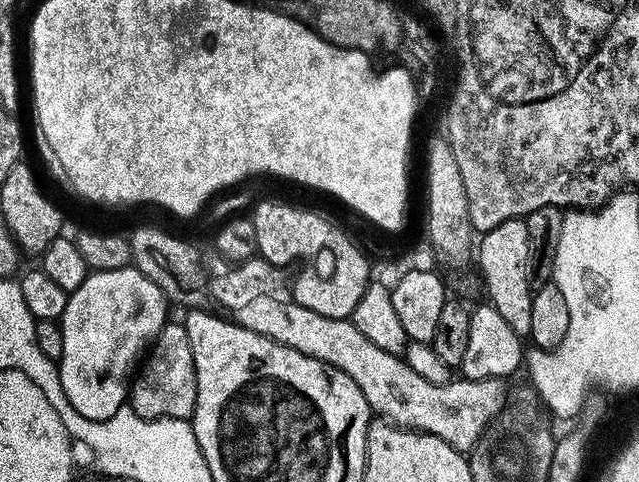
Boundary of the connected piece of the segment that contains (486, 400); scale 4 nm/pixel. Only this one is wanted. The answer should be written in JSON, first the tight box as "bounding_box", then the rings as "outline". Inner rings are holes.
{"bounding_box":[232,298,504,449],"outline":[[[254,298],[234,311],[232,317],[243,329],[344,371],[344,375],[360,387],[364,399],[379,418],[397,425],[399,429],[416,429],[420,433],[436,435],[453,449],[473,449],[478,436],[504,405],[501,380],[451,379],[447,385],[428,383],[428,379],[416,375],[399,354],[376,347],[372,339],[364,339],[362,330],[354,326],[353,320],[325,317],[299,305],[294,299],[280,303],[270,298]]]}

